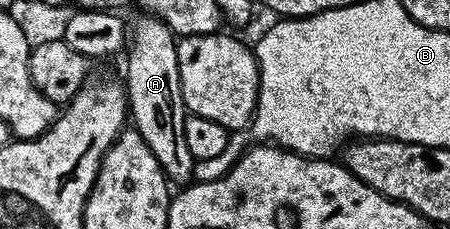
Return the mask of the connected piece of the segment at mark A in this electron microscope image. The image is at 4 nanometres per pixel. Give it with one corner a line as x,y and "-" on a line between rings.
142,17
136,20
135,27
130,27
129,49
126,51
125,89
129,118
134,130
142,136
145,144
149,144
149,152
157,156
157,164
161,164
168,183
175,185
176,182
176,187
182,188
194,179
196,161
185,140
185,120
189,111
181,92
177,38
160,18

